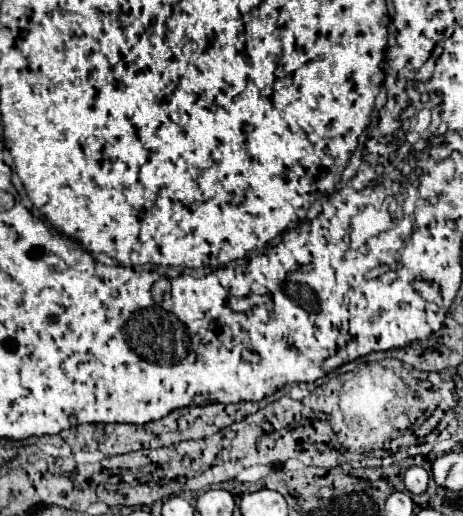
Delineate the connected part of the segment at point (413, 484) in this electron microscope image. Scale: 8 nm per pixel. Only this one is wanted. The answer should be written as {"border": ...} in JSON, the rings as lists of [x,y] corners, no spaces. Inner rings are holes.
{"border":[[[411,466],[405,472],[405,488],[411,494],[423,494],[427,490],[427,482],[429,482],[429,474],[421,466]]]}

